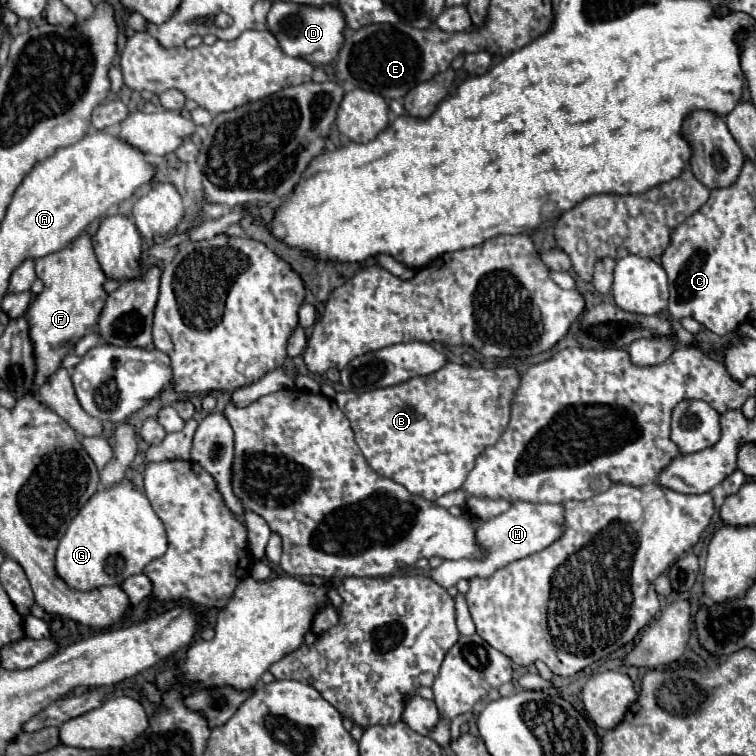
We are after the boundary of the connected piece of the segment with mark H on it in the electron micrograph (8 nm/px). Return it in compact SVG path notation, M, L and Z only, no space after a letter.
M513 502L511 508L491 520L481 522L475 528L475 542L483 550L483 558L463 558L463 560L443 560L441 566L429 570L429 578L443 588L455 586L459 580L471 578L489 578L495 570L505 568L507 564L521 560L529 554L535 554L549 544L553 544L563 534L563 506L561 504L531 504L531 502Z

